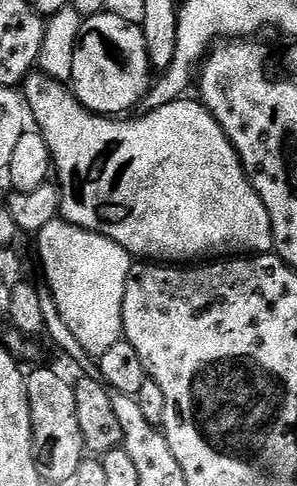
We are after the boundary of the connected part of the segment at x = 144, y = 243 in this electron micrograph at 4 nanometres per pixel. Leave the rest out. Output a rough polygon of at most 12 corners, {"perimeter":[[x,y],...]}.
{"perimeter":[[20,90],[60,215],[163,265],[274,251],[224,129]]}

